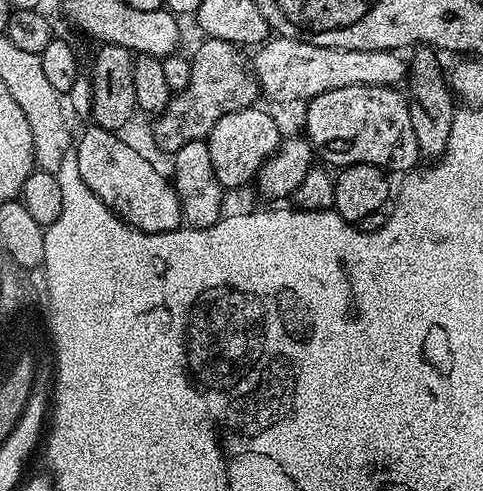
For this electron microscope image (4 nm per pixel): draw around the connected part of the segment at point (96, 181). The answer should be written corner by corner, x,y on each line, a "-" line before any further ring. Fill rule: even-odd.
90,125
77,140
78,173
82,181
110,209
141,233
162,234
181,228
181,201
173,182
136,148
118,138
113,130

